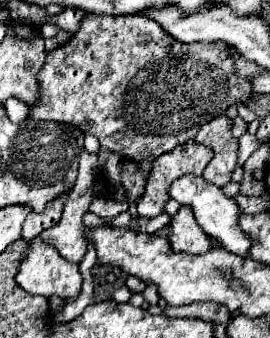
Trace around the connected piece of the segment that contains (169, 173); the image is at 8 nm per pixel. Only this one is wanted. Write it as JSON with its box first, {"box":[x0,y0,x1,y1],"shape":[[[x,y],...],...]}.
{"box":[137,140,213,218],"shape":[[[193,140],[177,146],[175,150],[171,152],[165,152],[161,154],[161,158],[155,158],[153,162],[153,170],[149,172],[147,176],[147,184],[145,184],[145,190],[137,202],[137,212],[139,216],[143,218],[155,218],[159,214],[163,214],[165,210],[165,204],[169,200],[169,186],[181,178],[183,174],[195,174],[195,176],[201,176],[203,168],[209,164],[209,160],[213,158],[213,152],[207,148],[207,146],[201,146],[201,144],[195,144]]]}

